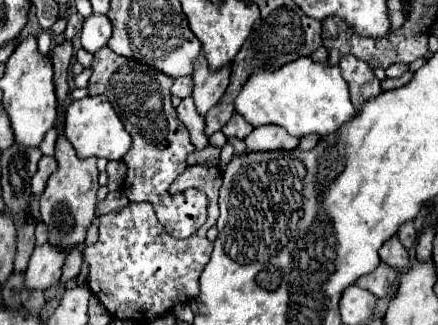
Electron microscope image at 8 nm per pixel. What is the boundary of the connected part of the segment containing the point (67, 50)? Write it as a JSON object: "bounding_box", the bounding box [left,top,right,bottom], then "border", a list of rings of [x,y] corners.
{"bounding_box":[51,41,73,107],"border":[[[69,41],[55,45],[55,49],[51,51],[51,61],[53,61],[53,69],[55,69],[55,95],[57,95],[57,103],[59,107],[65,103],[67,95],[69,95],[69,85],[67,85],[67,73],[69,73],[69,65],[73,59],[73,47]]]}

